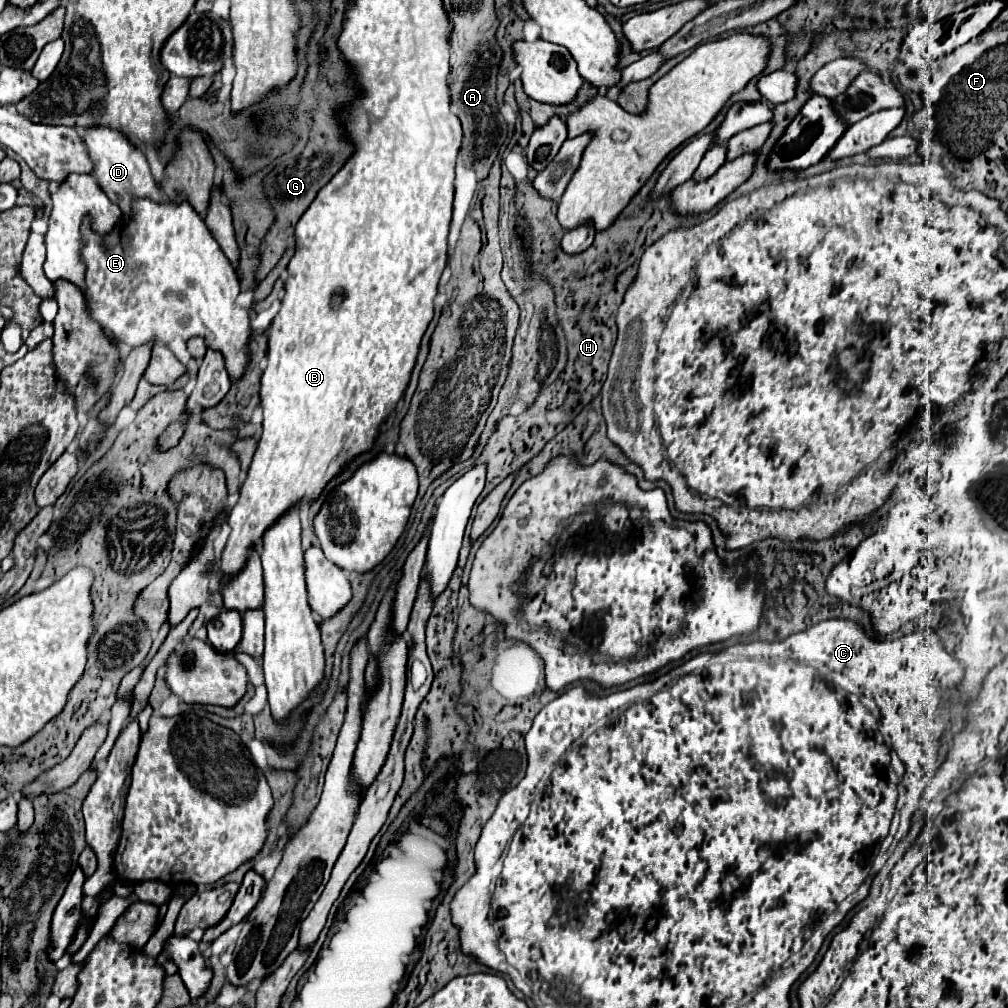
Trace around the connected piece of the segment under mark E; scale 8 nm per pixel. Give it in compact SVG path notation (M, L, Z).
M136 200L134 202L134 218L120 218L118 226L114 228L112 234L108 234L106 238L98 238L98 234L94 234L90 228L88 228L88 222L84 222L82 226L82 236L84 236L84 250L82 250L82 256L86 260L86 304L88 304L88 310L90 314L94 316L94 320L100 322L102 328L108 328L116 340L120 340L122 344L128 344L128 346L138 346L138 344L146 344L146 340L156 340L156 342L164 342L164 344L170 344L174 338L182 338L182 340L190 340L192 336L202 336L206 340L206 346L220 352L224 356L224 364L226 364L226 370L228 370L228 376L232 382L238 382L244 372L246 372L246 366L250 362L250 352L248 352L248 342L250 342L250 336L252 336L252 328L250 328L250 316L248 316L248 310L242 308L236 298L240 294L240 282L238 282L238 276L234 272L234 268L230 268L230 262L226 260L226 256L222 256L222 250L218 250L218 242L210 236L210 230L206 228L206 224L202 220L198 220L198 216L194 216L194 212L190 212L190 206L188 204L156 204L152 200Z

